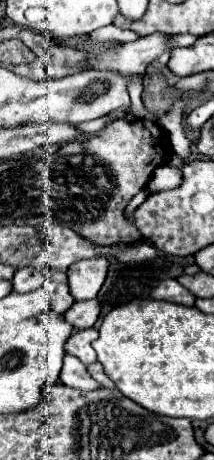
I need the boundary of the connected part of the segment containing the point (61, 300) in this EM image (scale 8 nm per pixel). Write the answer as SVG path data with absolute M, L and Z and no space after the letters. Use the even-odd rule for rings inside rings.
M58 283L56 285L56 291L50 297L50 301L52 301L52 311L66 313L72 307L72 303L74 303L72 293L68 291L68 283Z

